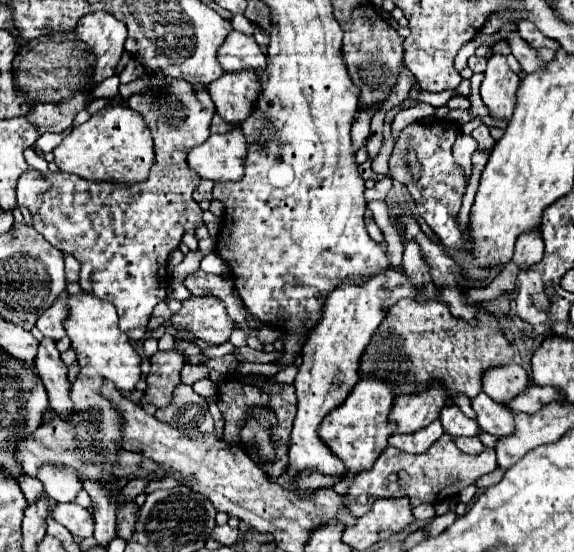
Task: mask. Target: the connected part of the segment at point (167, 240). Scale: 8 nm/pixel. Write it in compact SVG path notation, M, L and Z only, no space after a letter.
M184 79L166 81L162 89L148 89L128 97L128 107L142 115L154 137L156 159L146 181L120 185L114 181L86 181L70 173L42 173L28 169L18 181L16 201L34 217L34 229L48 243L72 255L82 265L80 287L116 307L120 329L130 339L144 339L152 309L166 299L166 265L186 231L204 225L202 209L192 199L200 177L190 171L186 155L210 137L214 103L206 89Z

